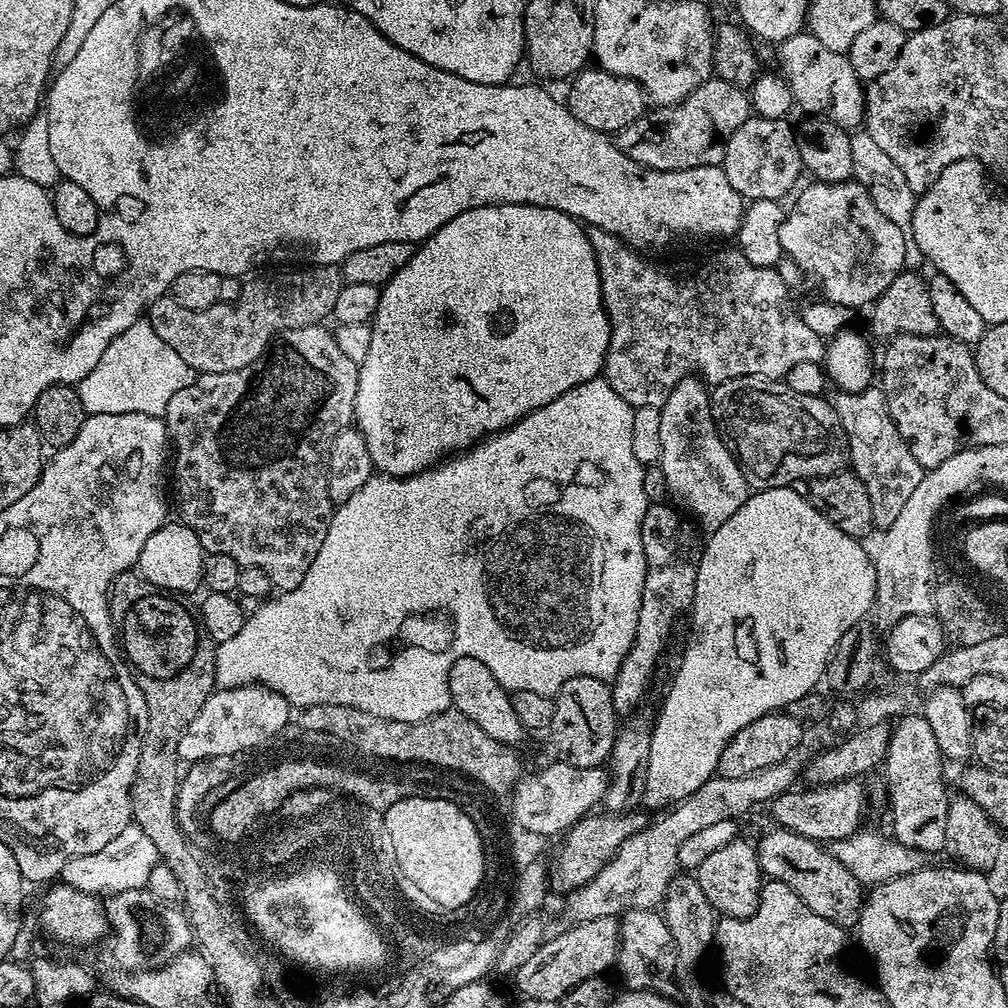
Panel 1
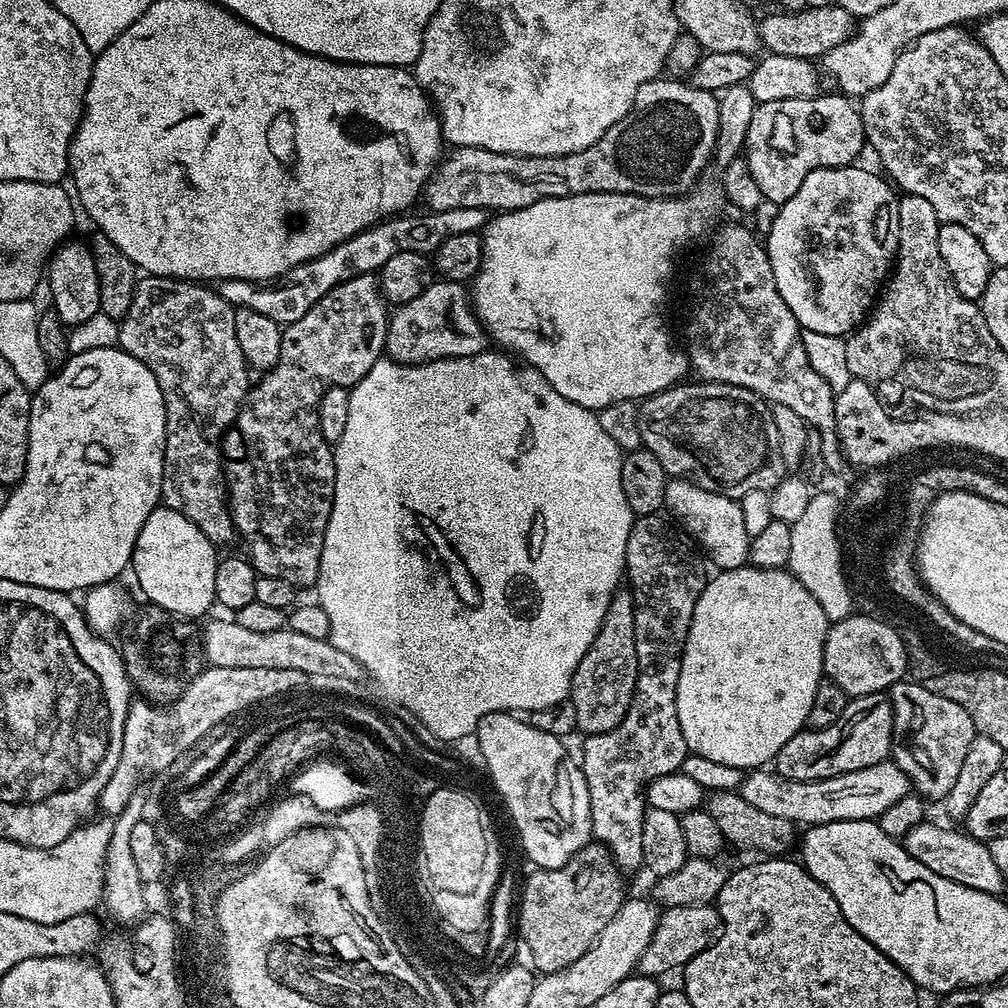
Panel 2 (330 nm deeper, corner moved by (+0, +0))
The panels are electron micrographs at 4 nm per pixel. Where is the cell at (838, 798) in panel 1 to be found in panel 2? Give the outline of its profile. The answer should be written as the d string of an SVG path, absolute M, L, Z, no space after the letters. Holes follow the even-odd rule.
M925 822L914 826L914 830L906 833L902 843L912 857L922 862L922 866L926 866L926 870L934 870L934 874L942 874L942 878L950 878L950 882L970 886L970 890L980 890L991 896L1000 896L1006 886L1002 882L998 866L994 863L989 845L985 841L975 840L963 831L960 832Z

